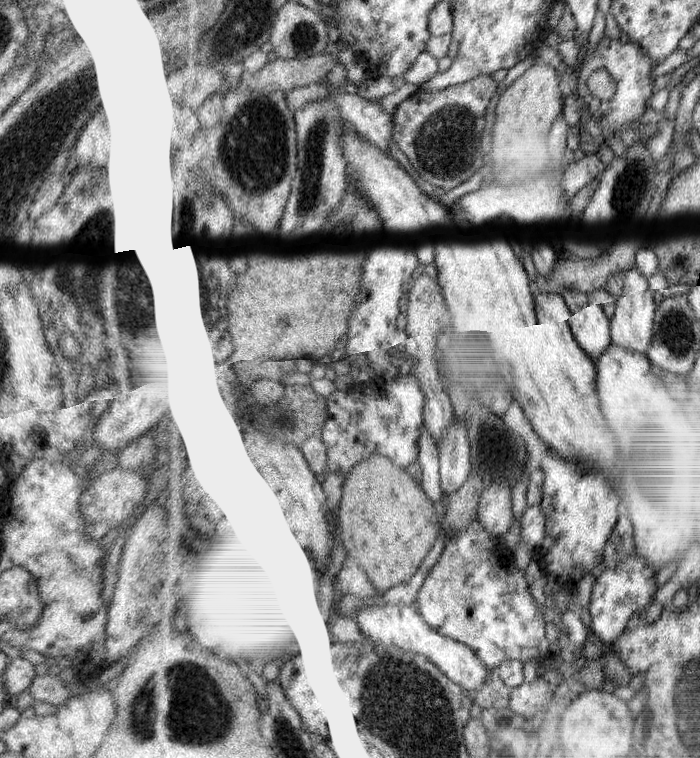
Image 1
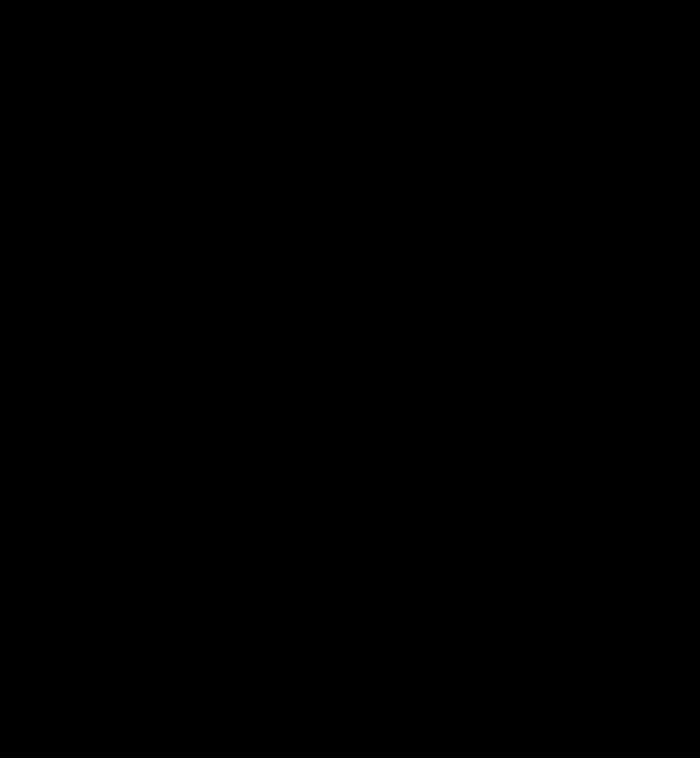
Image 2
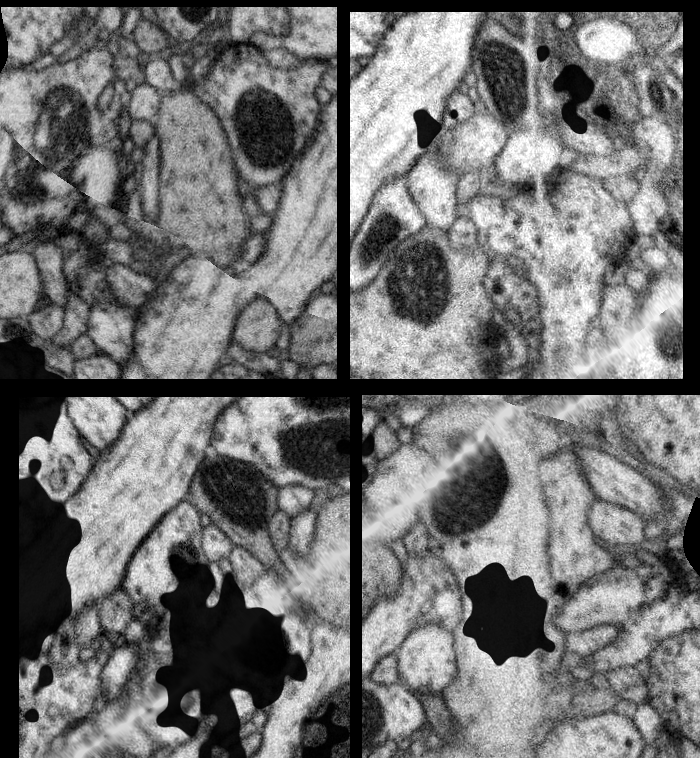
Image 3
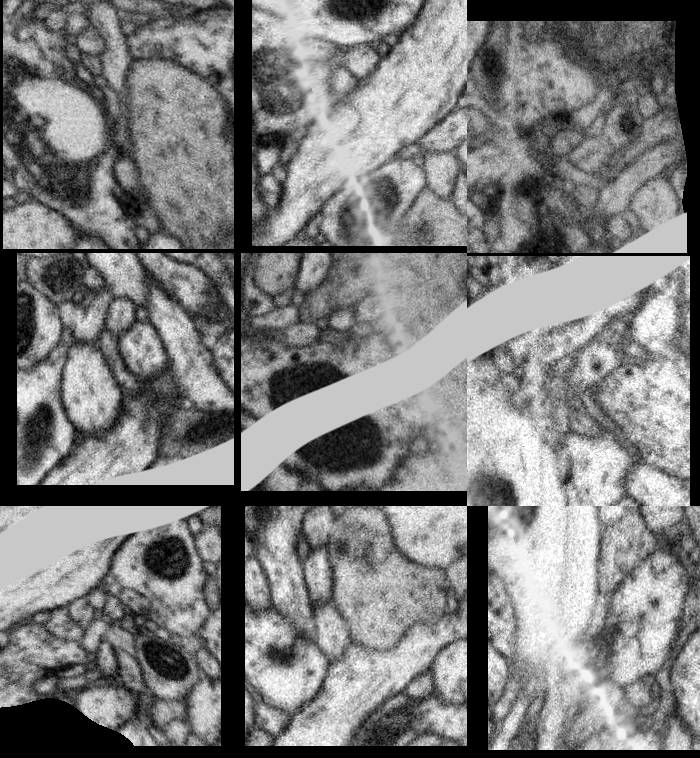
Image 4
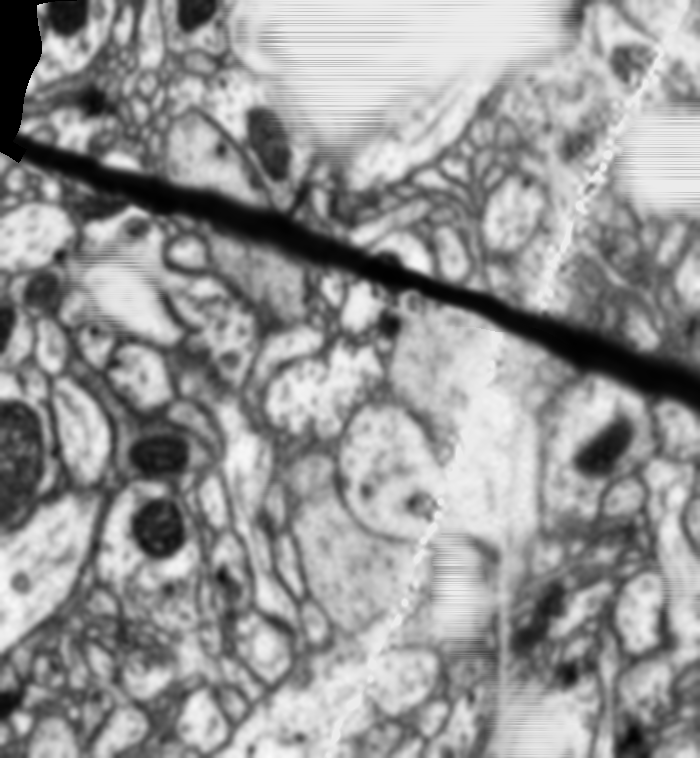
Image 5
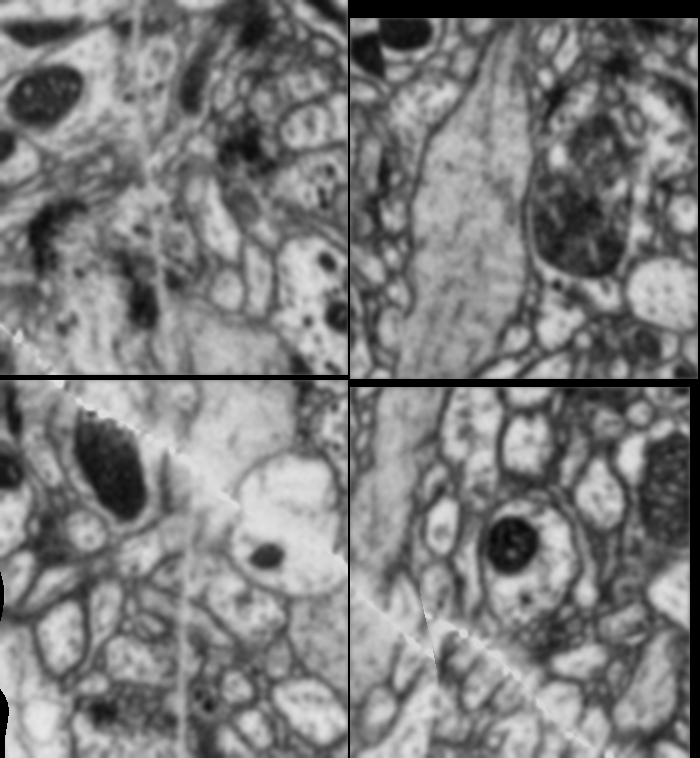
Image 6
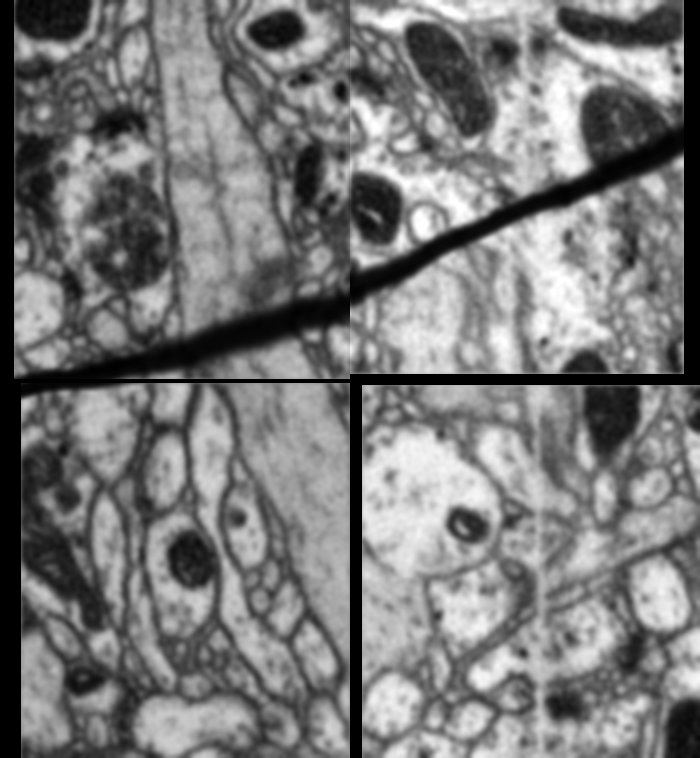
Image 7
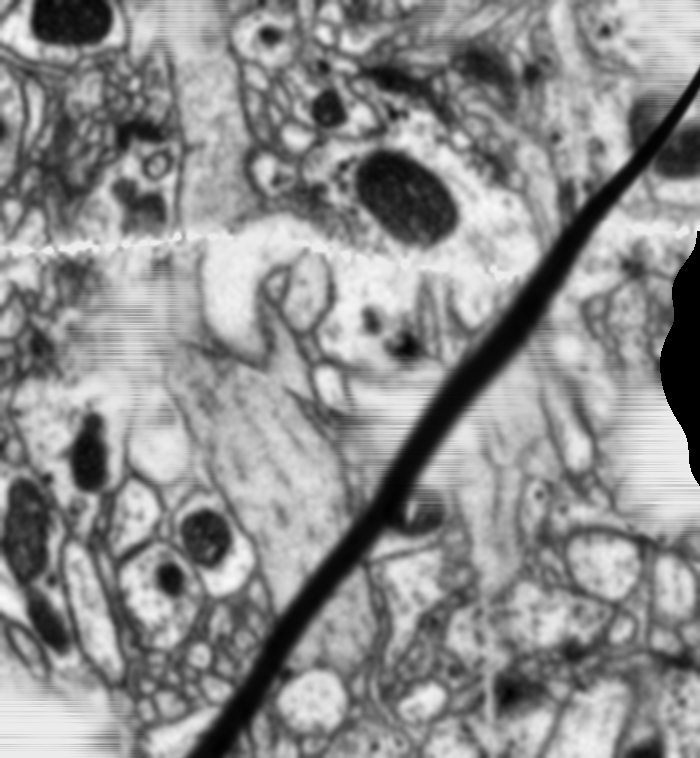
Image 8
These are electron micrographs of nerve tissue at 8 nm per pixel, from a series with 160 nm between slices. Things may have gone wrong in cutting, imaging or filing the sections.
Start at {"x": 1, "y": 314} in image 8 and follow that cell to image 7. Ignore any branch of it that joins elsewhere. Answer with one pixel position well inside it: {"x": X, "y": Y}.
{"x": 47, "y": 356}

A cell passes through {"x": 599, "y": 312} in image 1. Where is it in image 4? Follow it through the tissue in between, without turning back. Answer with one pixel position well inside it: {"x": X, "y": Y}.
{"x": 142, "y": 354}

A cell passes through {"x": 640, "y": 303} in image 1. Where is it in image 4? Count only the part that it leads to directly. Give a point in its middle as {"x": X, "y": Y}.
{"x": 89, "y": 397}

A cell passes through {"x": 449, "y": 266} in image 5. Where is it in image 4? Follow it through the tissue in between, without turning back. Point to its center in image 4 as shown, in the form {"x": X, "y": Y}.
{"x": 439, "y": 170}

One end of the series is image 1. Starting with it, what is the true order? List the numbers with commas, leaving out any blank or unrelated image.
1, 3, 4, 5, 6, 7, 8

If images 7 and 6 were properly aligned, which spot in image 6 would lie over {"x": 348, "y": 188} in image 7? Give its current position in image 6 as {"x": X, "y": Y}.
{"x": 355, "y": 207}

